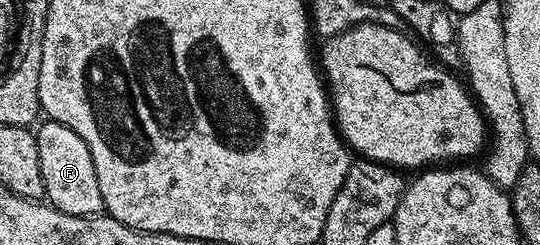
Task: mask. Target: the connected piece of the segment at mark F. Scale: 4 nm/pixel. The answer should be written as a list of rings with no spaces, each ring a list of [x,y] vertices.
[[[44,120],[38,128],[34,134],[46,200],[55,209],[69,215],[93,217],[102,214],[101,187],[97,187],[97,171],[93,167],[93,155],[89,147],[72,129],[56,121]]]

